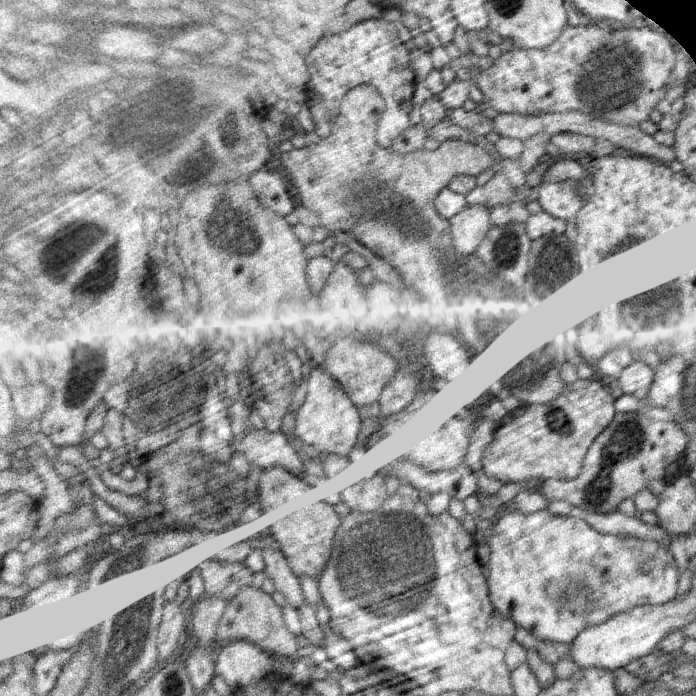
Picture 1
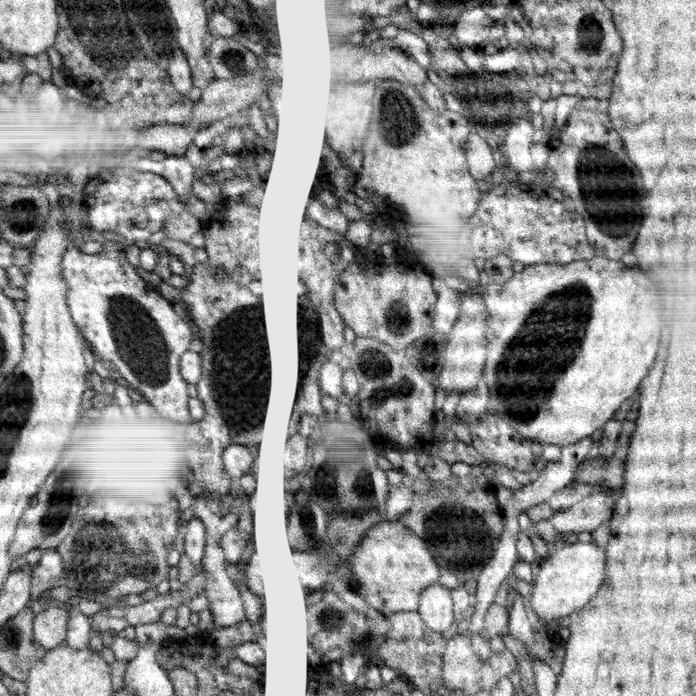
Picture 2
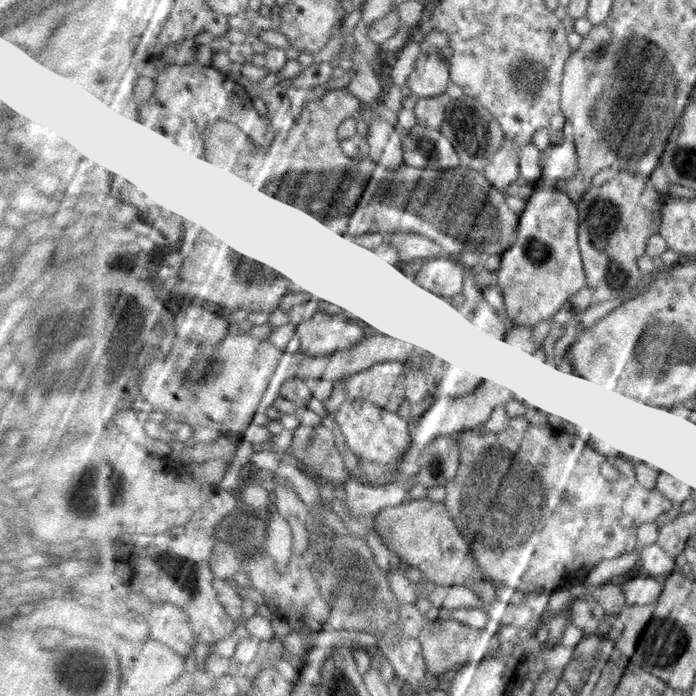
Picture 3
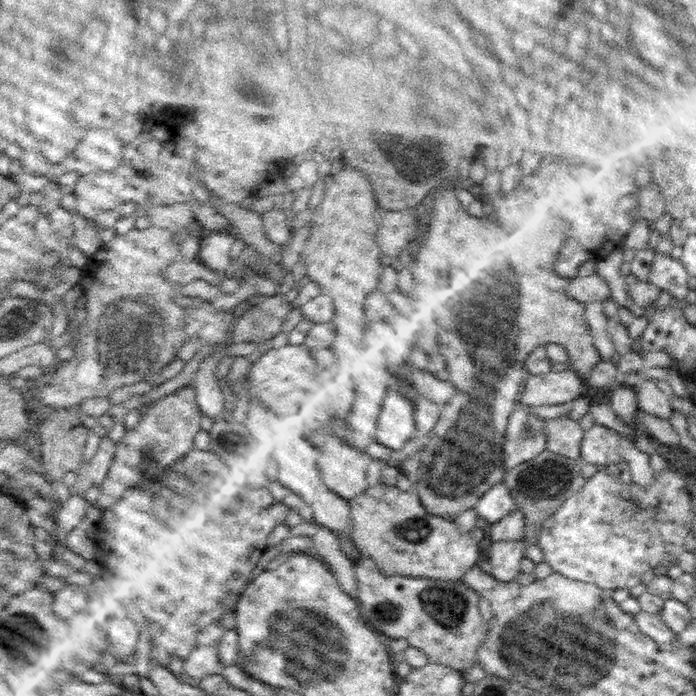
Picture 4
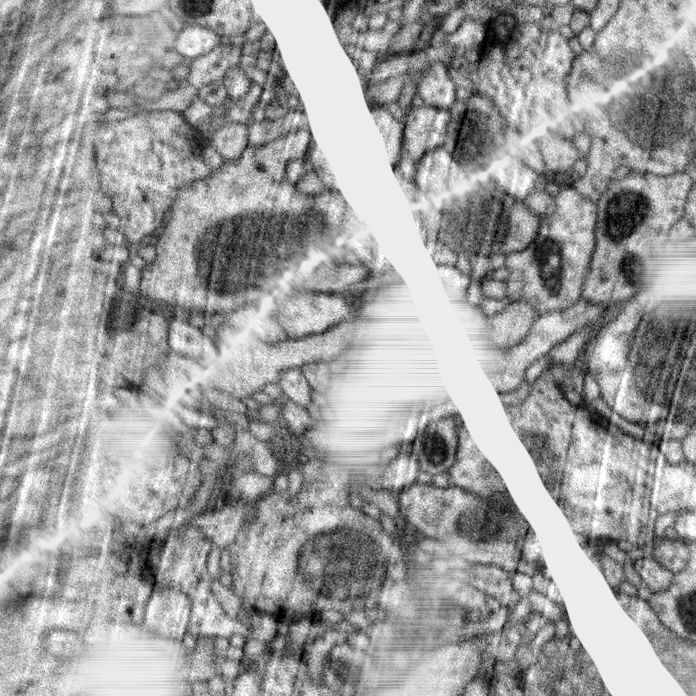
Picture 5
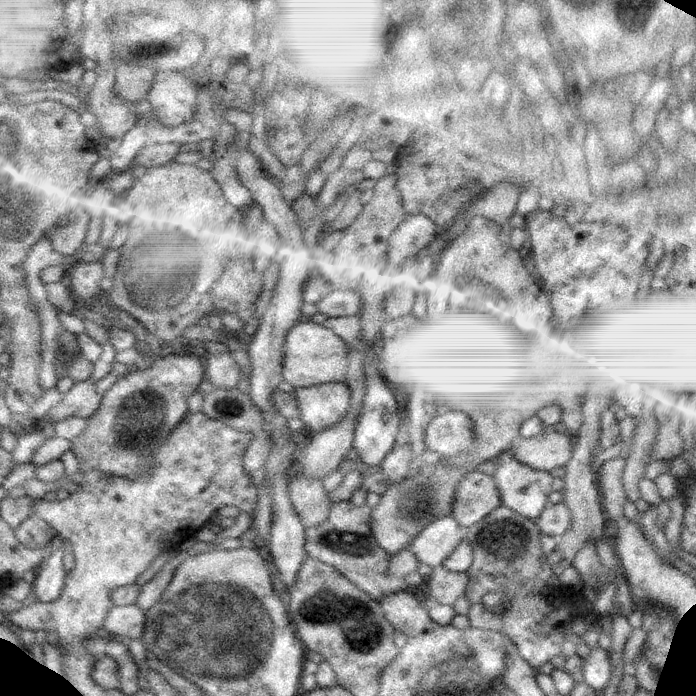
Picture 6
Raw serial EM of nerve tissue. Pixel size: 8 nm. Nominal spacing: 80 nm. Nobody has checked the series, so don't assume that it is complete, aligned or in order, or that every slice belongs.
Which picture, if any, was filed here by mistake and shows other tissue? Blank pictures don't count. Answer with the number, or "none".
2

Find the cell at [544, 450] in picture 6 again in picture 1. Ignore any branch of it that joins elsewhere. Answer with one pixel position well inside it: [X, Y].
[468, 229]

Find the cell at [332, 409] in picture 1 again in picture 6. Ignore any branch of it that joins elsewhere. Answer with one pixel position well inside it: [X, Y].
[311, 354]

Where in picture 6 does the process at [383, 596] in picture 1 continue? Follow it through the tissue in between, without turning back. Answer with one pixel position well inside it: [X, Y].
[117, 528]

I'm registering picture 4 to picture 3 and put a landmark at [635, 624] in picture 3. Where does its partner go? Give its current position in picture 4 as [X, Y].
[47, 618]

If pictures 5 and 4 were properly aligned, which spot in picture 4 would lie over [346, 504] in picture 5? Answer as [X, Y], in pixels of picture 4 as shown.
[188, 346]

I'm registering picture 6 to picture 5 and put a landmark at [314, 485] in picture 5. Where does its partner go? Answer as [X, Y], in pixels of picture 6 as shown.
[244, 276]

